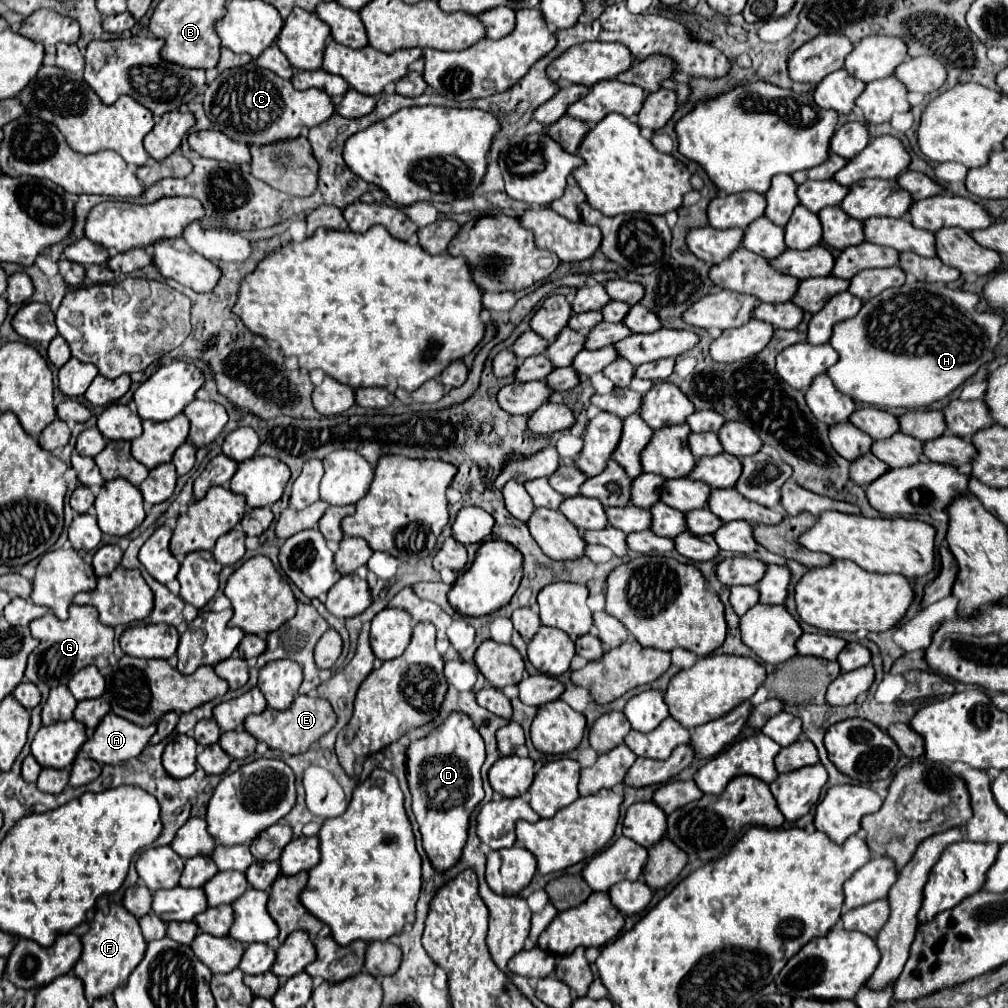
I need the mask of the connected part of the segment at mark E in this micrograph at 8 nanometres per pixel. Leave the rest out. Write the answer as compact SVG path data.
M298 695L294 703L286 711L266 709L258 715L248 715L244 721L244 729L256 739L266 743L270 749L278 749L282 753L304 753L310 749L310 743L318 741L336 725L336 713L326 699L312 699L308 695Z

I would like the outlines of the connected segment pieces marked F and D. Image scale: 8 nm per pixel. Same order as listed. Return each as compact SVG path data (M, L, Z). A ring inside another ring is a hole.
M112 903L108 913L98 911L94 915L88 933L82 937L82 945L84 951L80 961L74 965L74 973L84 981L84 993L92 999L122 989L128 983L130 973L138 967L138 963L144 959L146 953L146 941L140 933L138 919L118 903Z
M452 713L426 739L414 741L406 751L408 787L412 791L412 811L420 825L424 851L440 871L450 869L466 843L470 815L484 799L480 767L484 763L484 739L464 713Z

